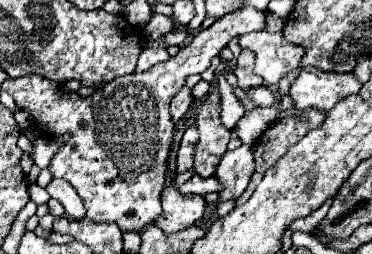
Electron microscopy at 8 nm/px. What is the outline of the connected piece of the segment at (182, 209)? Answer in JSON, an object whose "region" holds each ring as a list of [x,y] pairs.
{"region":[[[173,184],[163,188],[161,204],[163,204],[163,212],[161,212],[159,220],[155,220],[155,224],[165,234],[173,234],[173,232],[179,232],[183,228],[197,224],[205,210],[203,196],[181,194],[179,188]]]}

